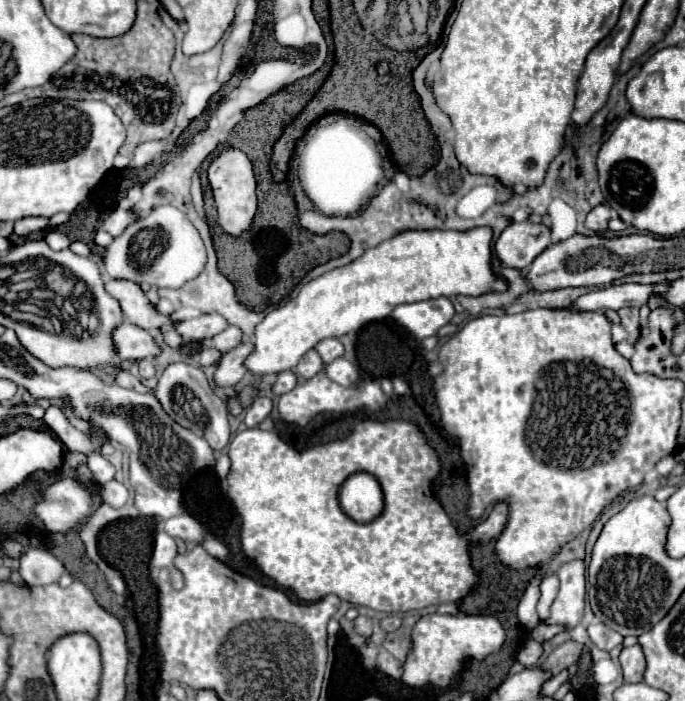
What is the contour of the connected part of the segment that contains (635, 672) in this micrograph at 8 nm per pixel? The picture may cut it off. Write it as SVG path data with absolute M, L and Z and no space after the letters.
M635 644L631 648L623 648L619 662L623 668L625 682L641 682L643 680L643 674L647 670L647 660L645 660L643 648L639 644Z

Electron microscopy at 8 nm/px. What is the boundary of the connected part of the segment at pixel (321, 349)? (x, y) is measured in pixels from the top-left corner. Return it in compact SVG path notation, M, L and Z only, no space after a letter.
M327 338L327 340L319 342L319 344L315 346L315 350L319 352L319 356L323 358L323 362L325 362L325 364L333 362L335 358L341 358L341 356L343 356L343 352L345 352L343 344L341 344L337 338Z

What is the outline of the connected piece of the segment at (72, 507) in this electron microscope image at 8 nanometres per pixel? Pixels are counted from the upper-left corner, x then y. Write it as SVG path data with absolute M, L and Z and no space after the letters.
M65 478L51 484L43 500L35 506L37 516L45 522L47 530L51 532L67 532L75 528L87 516L77 516L77 512L89 512L91 496L79 482Z

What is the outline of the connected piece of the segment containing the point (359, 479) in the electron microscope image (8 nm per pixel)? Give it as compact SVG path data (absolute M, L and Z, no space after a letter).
M366 472L347 478L339 490L339 504L355 522L373 522L383 512L383 490L379 482Z

